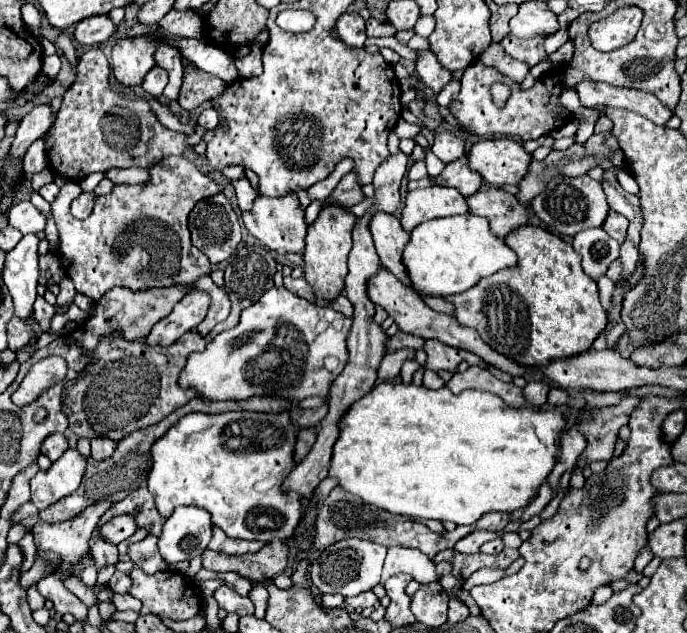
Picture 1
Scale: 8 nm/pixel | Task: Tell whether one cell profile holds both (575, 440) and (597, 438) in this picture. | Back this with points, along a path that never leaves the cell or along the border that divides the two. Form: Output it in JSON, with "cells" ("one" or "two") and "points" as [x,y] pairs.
{"cells":"two","points":[[576,468],[576,462],[587,446],[587,438],[579,429],[581,420]]}

